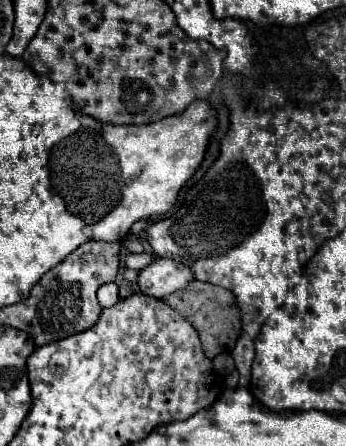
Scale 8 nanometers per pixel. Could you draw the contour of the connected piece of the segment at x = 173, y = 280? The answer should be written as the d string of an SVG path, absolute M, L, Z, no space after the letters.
M154 258L138 272L140 292L154 298L164 298L166 294L182 290L182 286L186 286L190 280L194 280L194 276L182 262L166 258Z

